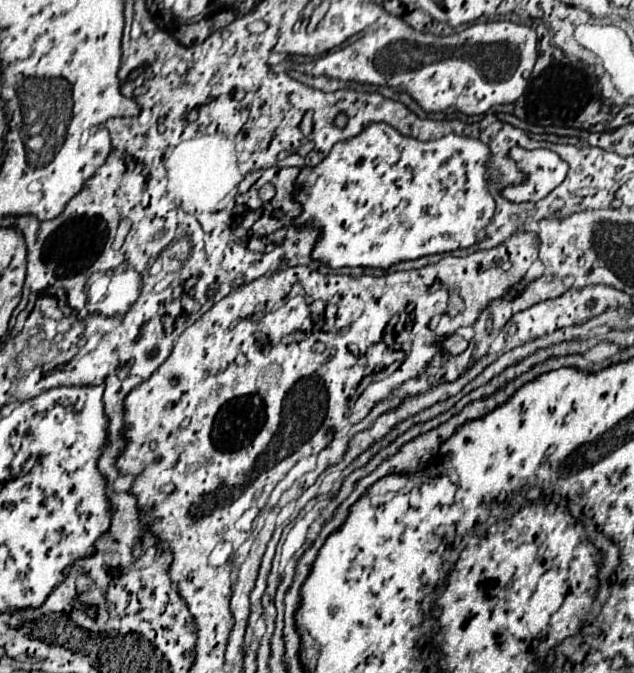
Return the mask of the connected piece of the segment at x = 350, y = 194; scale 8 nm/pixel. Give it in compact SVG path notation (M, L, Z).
M369 123L359 135L347 139L347 141L339 141L333 145L331 153L315 167L303 167L295 187L297 191L293 193L293 201L297 201L303 211L295 217L295 225L297 227L315 227L319 229L319 239L313 247L311 257L315 261L321 261L333 269L337 267L379 267L379 269L389 269L401 261L407 259L419 259L425 255L435 255L435 253L451 253L457 249L467 249L471 245L475 245L479 239L485 239L485 227L491 223L493 215L495 215L495 199L489 193L487 187L487 163L491 159L491 149L477 141L477 139L465 139L459 137L457 133L449 133L441 139L433 139L433 141L417 141L413 137L405 137L401 135L395 127L387 125L387 123Z

